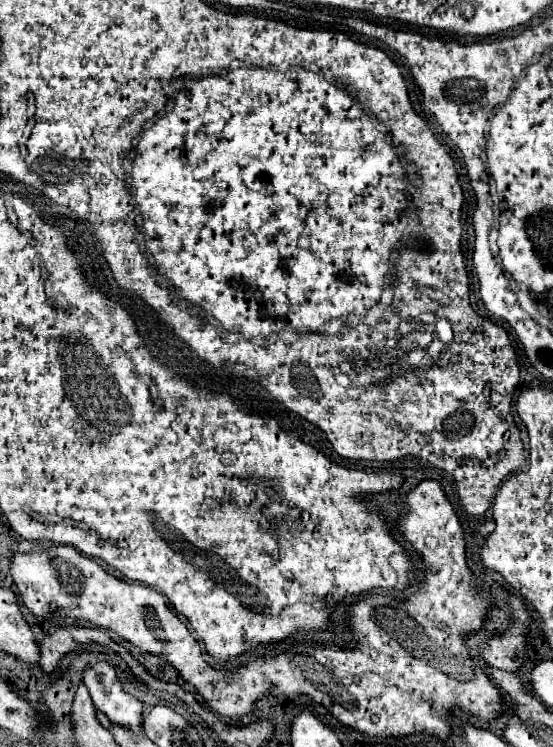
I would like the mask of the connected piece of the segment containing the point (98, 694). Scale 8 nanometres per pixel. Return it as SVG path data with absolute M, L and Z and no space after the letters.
M106 659L96 661L82 673L92 703L108 715L110 721L130 727L132 731L142 731L142 703L124 691L124 685Z

